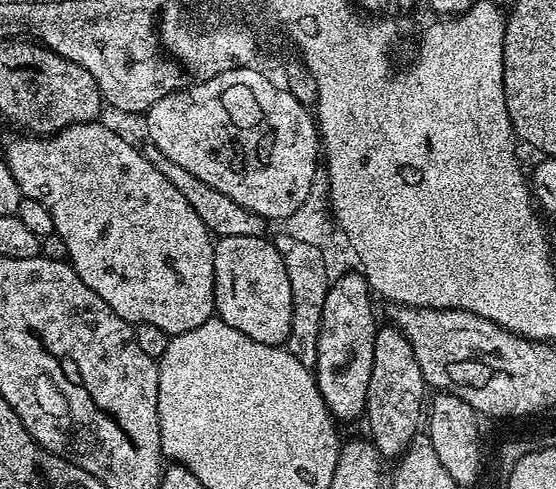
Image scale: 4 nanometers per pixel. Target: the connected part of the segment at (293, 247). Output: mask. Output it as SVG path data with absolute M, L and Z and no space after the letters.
M276 231L272 235L273 247L283 256L284 267L287 268L288 279L292 290L292 324L291 332L285 348L295 356L297 362L308 369L314 369L318 360L318 324L322 316L322 304L331 285L329 275L323 264L324 249L320 246L307 244L288 234Z

